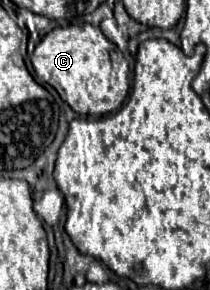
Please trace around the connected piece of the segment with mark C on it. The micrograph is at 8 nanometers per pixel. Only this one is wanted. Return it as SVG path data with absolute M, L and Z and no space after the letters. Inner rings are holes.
M82 23L82 25L70 25L66 29L58 27L54 31L50 31L34 49L32 53L32 67L36 71L36 77L38 81L44 81L44 83L50 83L58 95L80 115L106 115L106 113L112 113L116 111L124 99L128 97L128 91L130 91L130 67L128 61L124 59L122 51L104 37L104 33L98 29L98 27L92 27L90 23ZM112 51L118 51L118 63L112 59Z

